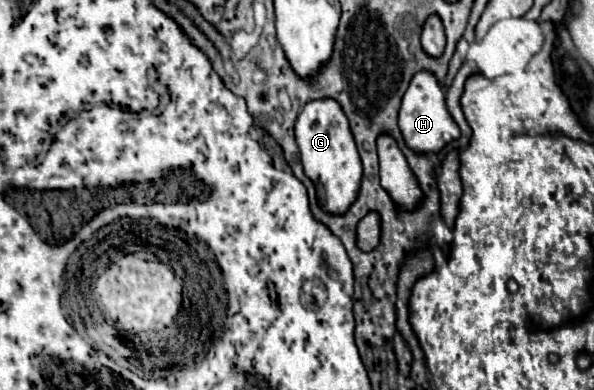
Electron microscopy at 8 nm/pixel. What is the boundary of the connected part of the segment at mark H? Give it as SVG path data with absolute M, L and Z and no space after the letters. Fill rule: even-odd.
M420 70L412 76L410 86L408 86L408 90L402 98L402 106L400 106L400 130L402 130L406 144L414 152L420 152L420 154L438 152L438 150L442 150L444 144L448 144L450 140L456 140L460 136L460 128L452 120L452 116L446 108L444 90L432 72Z

